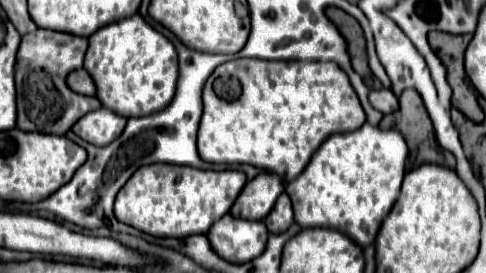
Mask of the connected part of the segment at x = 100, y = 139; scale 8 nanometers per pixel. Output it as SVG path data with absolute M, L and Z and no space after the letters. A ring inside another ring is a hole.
M101 107L81 117L73 125L73 131L75 135L79 135L81 139L93 145L107 145L109 141L115 141L123 133L125 123L127 123L125 117L117 115L115 111L107 107Z

